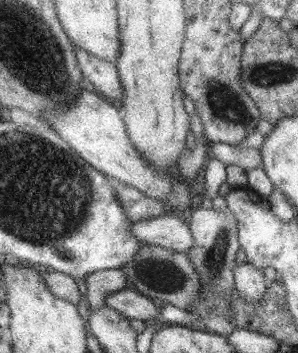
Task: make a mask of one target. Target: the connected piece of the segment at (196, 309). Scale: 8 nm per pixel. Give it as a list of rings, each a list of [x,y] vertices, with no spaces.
[[[199,206],[191,214],[189,231],[192,235],[192,246],[185,252],[189,263],[199,276],[199,297],[187,308],[187,312],[195,314],[201,322],[201,328],[222,336],[230,334],[235,326],[231,323],[230,296],[235,284],[233,281],[233,267],[239,240],[237,239],[237,222],[228,210],[217,212]]]

